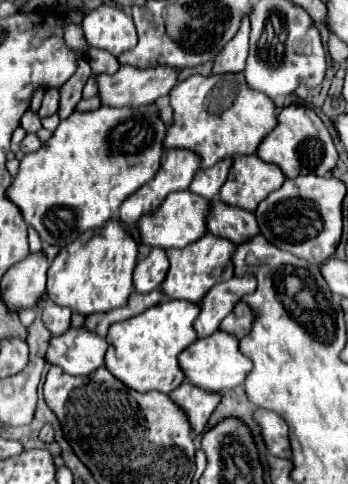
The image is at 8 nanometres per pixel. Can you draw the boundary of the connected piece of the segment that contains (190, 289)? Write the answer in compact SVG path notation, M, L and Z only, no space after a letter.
M204 234L200 240L188 244L186 248L168 248L168 260L170 260L170 270L160 286L160 292L168 298L180 298L198 304L200 298L218 282L230 280L232 278L232 264L230 264L230 254L234 252L234 244L230 240Z

